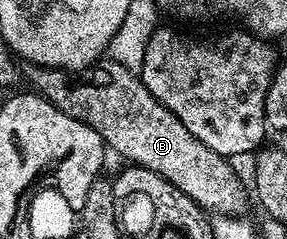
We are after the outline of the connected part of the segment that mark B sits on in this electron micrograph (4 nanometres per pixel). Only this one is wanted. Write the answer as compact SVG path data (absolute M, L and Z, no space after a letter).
M107 59L96 64L84 81L71 81L72 74L66 69L34 63L26 67L25 77L31 80L30 88L65 115L93 127L108 150L116 149L121 156L128 157L131 165L161 174L170 185L188 193L200 207L212 214L246 214L249 189L231 170L232 162L194 137L185 123L165 108L132 70Z

